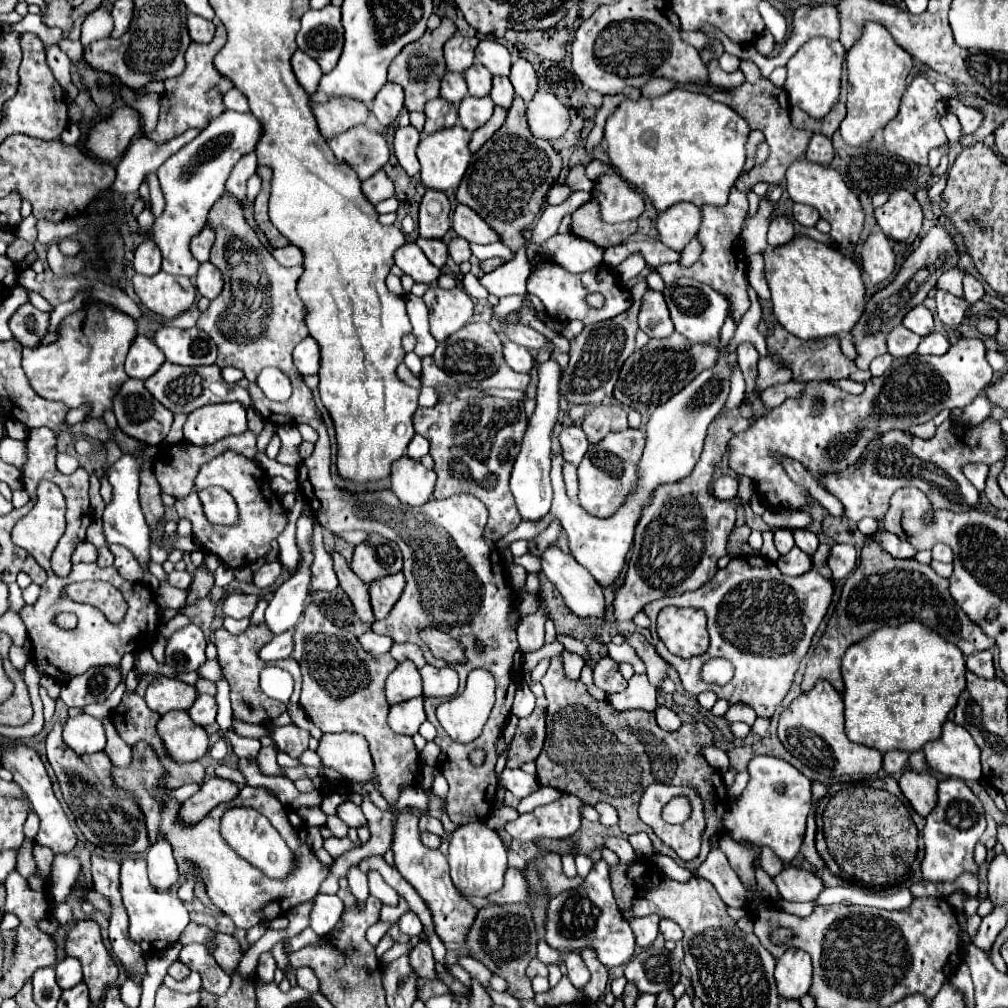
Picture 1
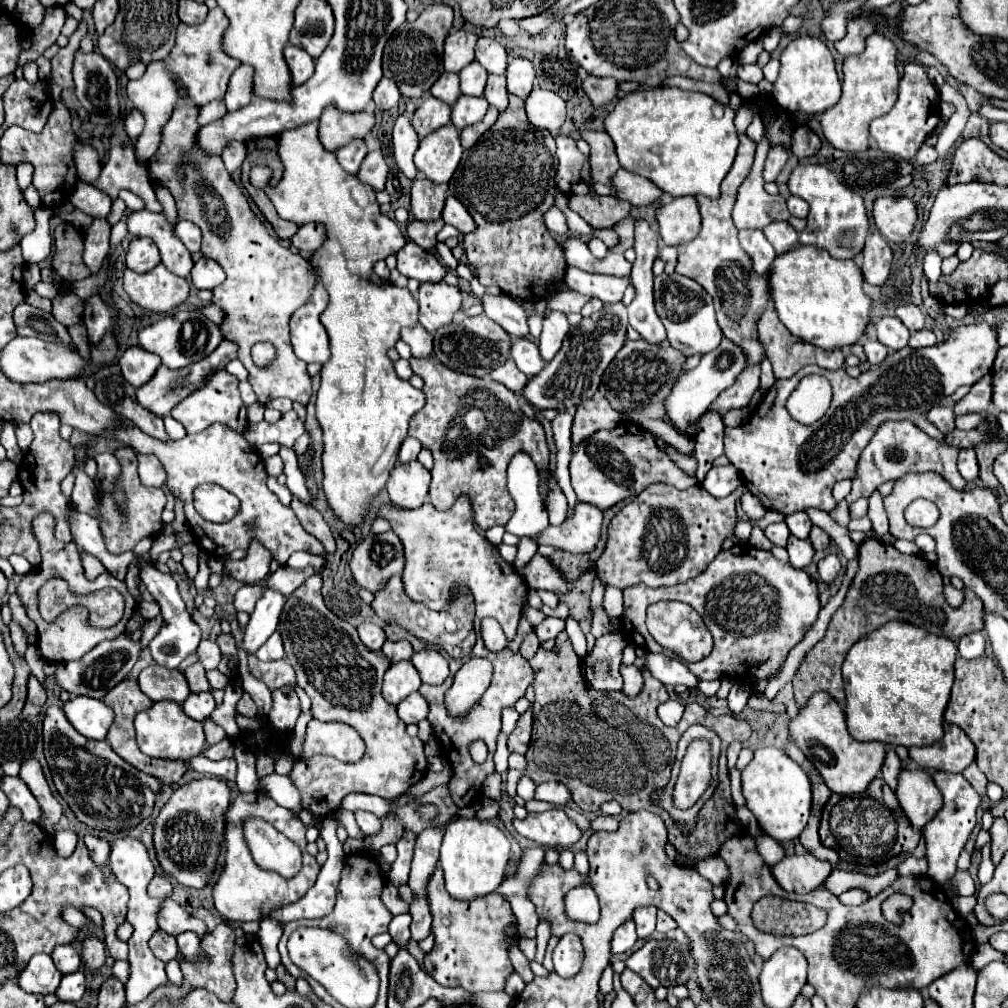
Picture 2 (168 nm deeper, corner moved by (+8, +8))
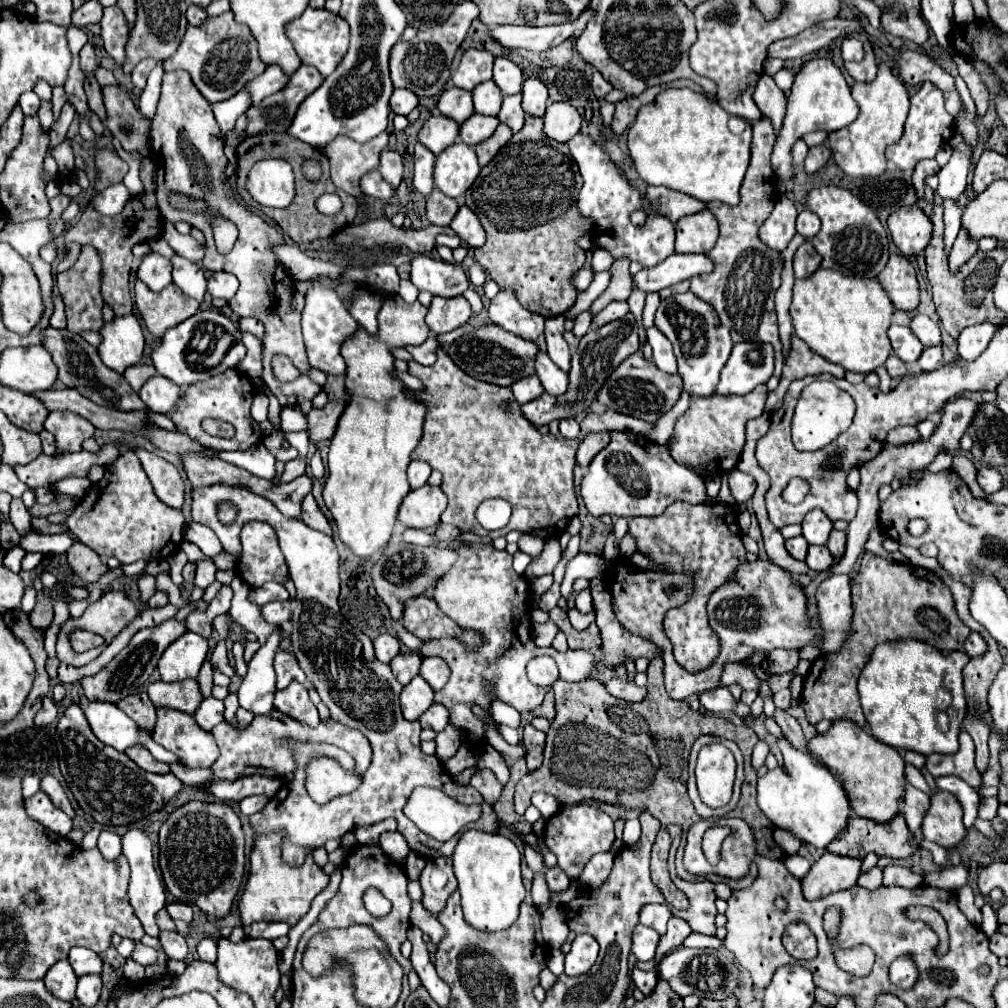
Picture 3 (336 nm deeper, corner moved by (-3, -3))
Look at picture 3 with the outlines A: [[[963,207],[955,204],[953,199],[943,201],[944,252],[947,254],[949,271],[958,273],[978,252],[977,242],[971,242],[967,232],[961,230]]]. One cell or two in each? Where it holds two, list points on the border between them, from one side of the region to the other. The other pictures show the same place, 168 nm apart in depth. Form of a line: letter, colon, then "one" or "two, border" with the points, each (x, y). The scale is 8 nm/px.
A: two, border (961, 230), (956, 235), (949, 254)

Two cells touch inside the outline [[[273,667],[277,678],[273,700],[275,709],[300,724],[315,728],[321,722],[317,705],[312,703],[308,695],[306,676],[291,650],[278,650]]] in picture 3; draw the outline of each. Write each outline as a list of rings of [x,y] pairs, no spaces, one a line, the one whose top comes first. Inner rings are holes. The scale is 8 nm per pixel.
[[[278,650],[274,656],[273,667],[277,678],[277,690],[287,689],[292,682],[306,684],[304,671],[300,669],[298,660],[291,650]]]
[[[292,682],[287,689],[277,690],[273,704],[277,711],[299,721],[300,724],[315,728],[320,724],[317,705],[312,703],[308,686],[298,682]]]

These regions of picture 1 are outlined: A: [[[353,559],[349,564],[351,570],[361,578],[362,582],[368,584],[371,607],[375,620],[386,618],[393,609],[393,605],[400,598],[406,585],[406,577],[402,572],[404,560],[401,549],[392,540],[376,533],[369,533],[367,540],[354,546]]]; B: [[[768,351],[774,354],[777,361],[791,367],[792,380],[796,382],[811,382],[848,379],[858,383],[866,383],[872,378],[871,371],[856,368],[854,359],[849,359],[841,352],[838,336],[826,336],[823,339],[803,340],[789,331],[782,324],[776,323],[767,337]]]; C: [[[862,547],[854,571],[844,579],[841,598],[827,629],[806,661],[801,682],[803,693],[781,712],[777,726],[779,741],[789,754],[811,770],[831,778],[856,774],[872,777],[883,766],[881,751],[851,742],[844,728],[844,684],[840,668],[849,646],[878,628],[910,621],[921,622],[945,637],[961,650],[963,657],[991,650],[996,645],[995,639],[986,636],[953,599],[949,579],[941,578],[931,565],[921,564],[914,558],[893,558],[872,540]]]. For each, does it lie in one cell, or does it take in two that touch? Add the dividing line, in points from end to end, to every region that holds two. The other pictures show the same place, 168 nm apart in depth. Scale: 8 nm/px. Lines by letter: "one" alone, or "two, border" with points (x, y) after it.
A: two, border (401, 571), (382, 575), (368, 584)
B: one
C: two, border (803, 692), (811, 688), (822, 678), (826, 679), (841, 693)

